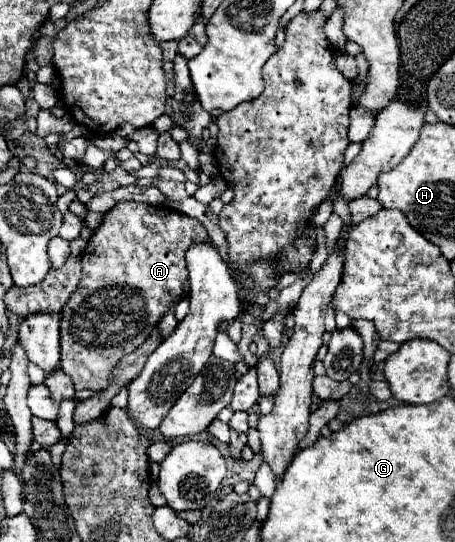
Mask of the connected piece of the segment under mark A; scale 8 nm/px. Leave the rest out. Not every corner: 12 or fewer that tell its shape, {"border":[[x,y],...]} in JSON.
{"border":[[118,202],[82,252],[60,368],[102,390],[184,296],[194,218]]}

